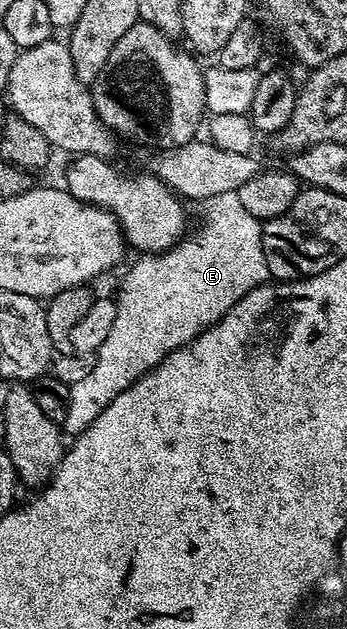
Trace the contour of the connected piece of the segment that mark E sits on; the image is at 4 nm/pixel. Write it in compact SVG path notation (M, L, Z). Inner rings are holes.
M237 191L224 192L220 195L214 195L212 198L203 200L202 207L202 226L195 231L191 237L186 237L182 242L171 244L160 253L151 255L142 255L137 259L138 262L127 271L122 277L122 286L116 292L116 320L112 322L112 331L108 334L108 339L104 339L104 343L99 347L94 357L94 366L91 373L87 377L80 379L80 382L70 386L70 395L66 404L65 419L62 422L62 429L65 434L77 435L86 430L96 419L96 415L102 413L104 407L108 407L108 403L112 403L112 399L116 399L116 395L120 395L120 391L124 391L128 387L132 387L132 383L136 383L144 374L155 369L159 363L164 360L168 354L174 349L180 348L181 345L188 344L191 339L198 337L210 325L215 325L221 317L229 311L244 295L248 295L248 291L252 291L257 285L267 284L271 280L270 268L268 267L268 259L264 259L264 243L262 242L262 222L257 221L252 215L248 215L248 211L244 211L241 206L240 197Z

